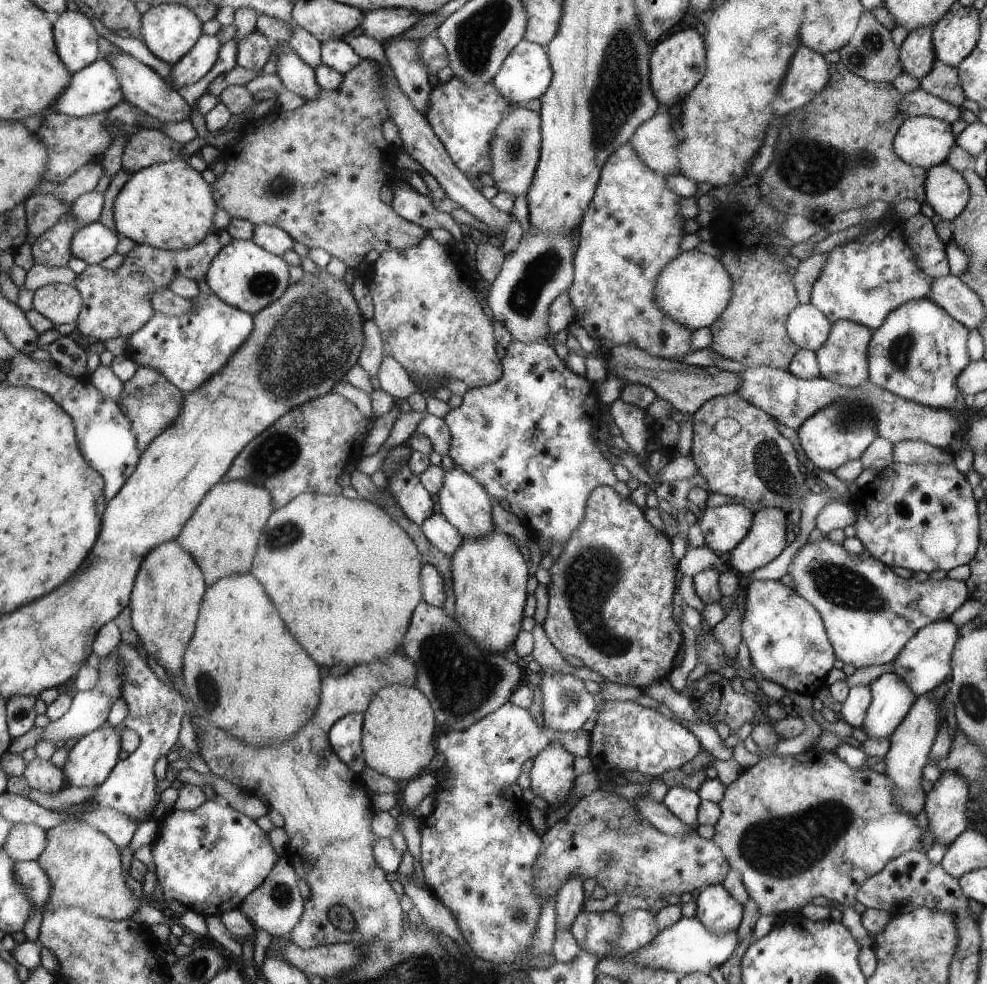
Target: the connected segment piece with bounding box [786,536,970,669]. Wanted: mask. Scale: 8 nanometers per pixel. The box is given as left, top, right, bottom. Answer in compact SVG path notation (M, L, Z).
M826 536L813 544L805 543L786 572L793 579L794 590L821 613L837 660L856 669L892 662L921 627L948 619L970 596L964 581L947 576L923 582L901 578L871 556L846 554Z

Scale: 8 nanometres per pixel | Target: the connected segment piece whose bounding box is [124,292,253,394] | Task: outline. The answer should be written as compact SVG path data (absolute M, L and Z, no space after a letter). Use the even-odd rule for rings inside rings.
M199 292L197 297L189 300L192 310L188 313L174 317L153 313L143 328L129 336L124 353L137 367L158 370L183 394L197 390L220 371L253 330L249 313L225 304L213 293L208 296Z

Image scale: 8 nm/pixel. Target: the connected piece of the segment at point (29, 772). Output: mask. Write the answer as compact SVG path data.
M36 756L25 766L23 773L32 786L32 790L40 790L47 794L55 794L65 786L65 773L53 761Z

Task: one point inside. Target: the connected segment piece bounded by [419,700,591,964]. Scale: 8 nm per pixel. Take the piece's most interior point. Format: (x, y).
(477, 849)

